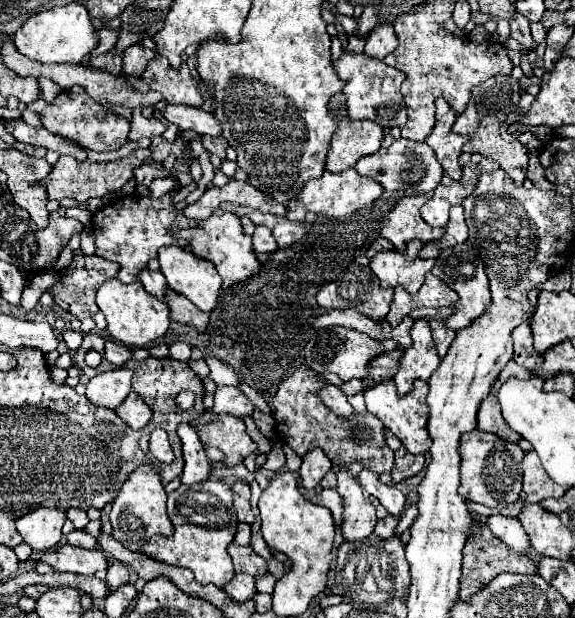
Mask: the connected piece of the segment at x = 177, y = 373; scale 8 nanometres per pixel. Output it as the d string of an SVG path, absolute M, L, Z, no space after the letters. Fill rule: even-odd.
M148 357L144 361L128 361L128 367L134 371L134 377L132 377L132 389L148 403L148 407L154 411L152 413L152 419L150 423L146 425L150 431L156 429L156 427L162 427L168 437L170 437L170 445L172 445L172 451L174 453L174 460L172 463L162 465L160 472L161 481L164 485L168 484L172 479L180 475L180 471L184 467L184 459L182 459L182 445L180 445L180 439L176 435L176 427L182 423L182 421L192 421L194 418L198 418L198 415L204 411L204 405L202 405L202 397L204 397L204 387L202 387L202 379L196 377L194 373L190 375L190 367L182 361L174 361L174 359L154 359L154 357ZM182 389L190 389L196 391L196 407L188 411L183 411L176 405L176 395L182 391Z

